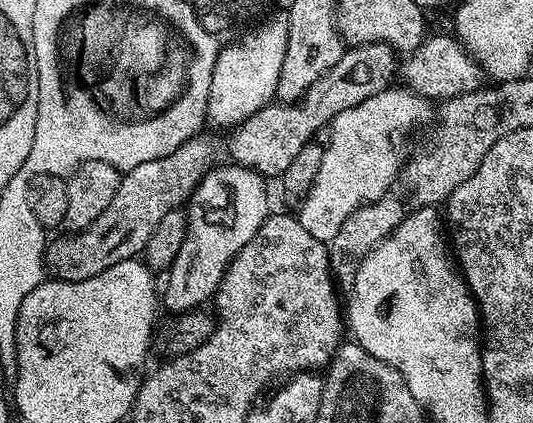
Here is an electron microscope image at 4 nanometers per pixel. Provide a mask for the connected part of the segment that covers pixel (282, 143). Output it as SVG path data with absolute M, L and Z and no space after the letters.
M357 44L348 47L343 53L341 62L337 62L337 66L330 68L325 74L321 74L321 78L317 78L317 82L313 82L313 86L309 86L309 90L305 90L305 94L299 100L294 102L272 102L267 104L260 112L253 114L248 120L244 120L230 133L231 141L228 142L227 148L231 151L230 159L238 164L240 168L252 168L254 172L258 172L264 178L282 177L285 170L289 170L293 158L297 158L297 154L301 154L301 150L309 143L316 139L315 136L319 131L326 129L331 121L335 119L337 114L341 114L341 110L349 110L353 106L357 106L361 102L365 102L365 98L373 98L373 94L381 94L387 88L392 87L394 78L397 76L397 53L395 49L390 48L388 44Z

